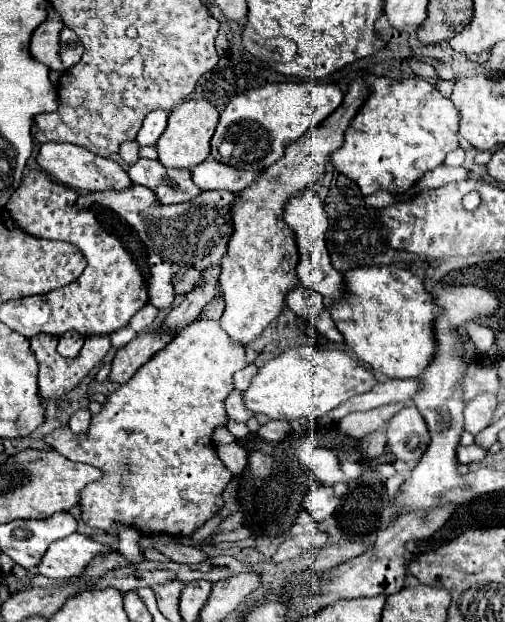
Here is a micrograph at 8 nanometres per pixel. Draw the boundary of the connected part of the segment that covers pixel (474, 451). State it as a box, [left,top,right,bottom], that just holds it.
[456,445,486,461]

